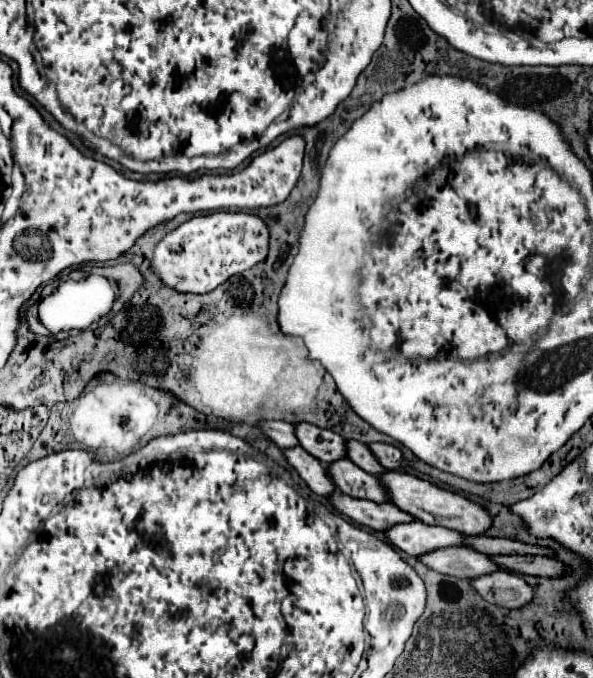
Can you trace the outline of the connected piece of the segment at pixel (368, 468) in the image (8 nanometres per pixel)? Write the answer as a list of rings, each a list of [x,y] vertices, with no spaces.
[[[348,441],[346,443],[348,447],[348,459],[354,461],[360,469],[364,469],[366,473],[372,473],[372,475],[384,475],[388,469],[384,469],[378,459],[374,457],[374,453],[370,451],[368,445],[360,443],[360,441]]]

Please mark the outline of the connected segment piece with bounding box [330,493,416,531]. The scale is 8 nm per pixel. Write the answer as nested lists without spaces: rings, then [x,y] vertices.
[[[334,493],[330,497],[330,501],[340,513],[348,515],[358,525],[370,527],[374,531],[386,531],[394,525],[416,521],[412,515],[406,515],[398,507],[392,507],[392,503],[372,503],[368,499],[366,501],[364,499],[352,499],[344,493]]]

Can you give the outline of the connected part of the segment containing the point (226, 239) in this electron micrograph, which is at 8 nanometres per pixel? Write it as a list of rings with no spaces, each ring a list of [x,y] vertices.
[[[252,213],[200,215],[168,233],[154,249],[154,271],[168,285],[182,293],[210,293],[226,279],[242,273],[268,255],[270,231],[262,217]]]

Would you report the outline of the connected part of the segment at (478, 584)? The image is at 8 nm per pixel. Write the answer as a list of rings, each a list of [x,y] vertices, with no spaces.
[[[496,571],[492,575],[470,581],[474,589],[488,601],[506,609],[518,609],[534,599],[534,589],[518,575],[508,571]]]

